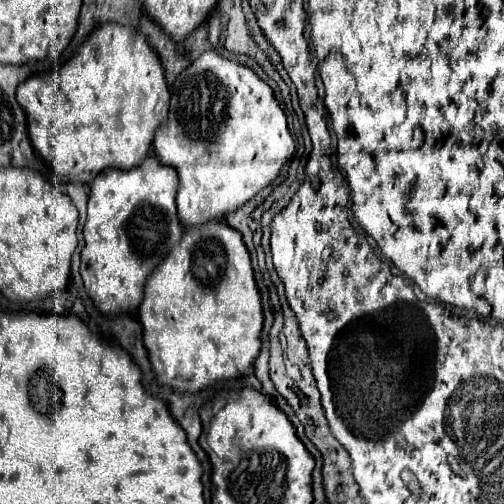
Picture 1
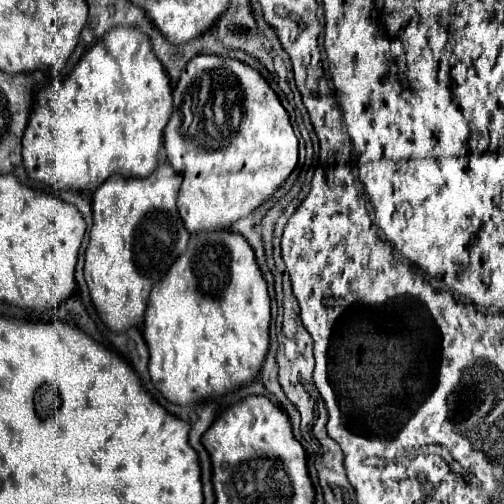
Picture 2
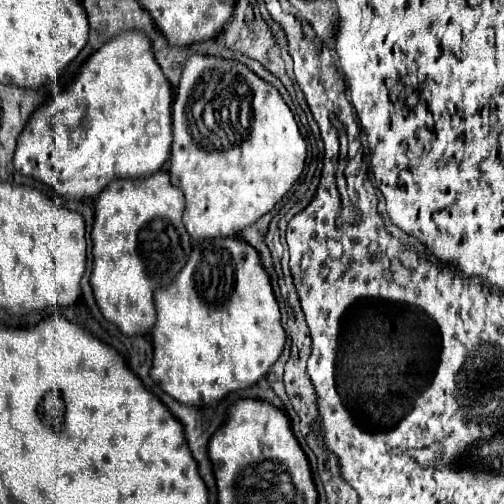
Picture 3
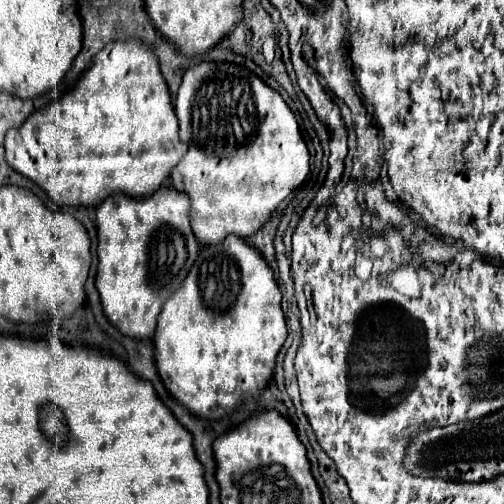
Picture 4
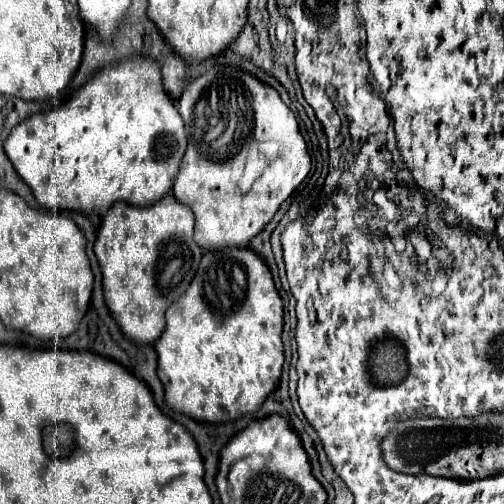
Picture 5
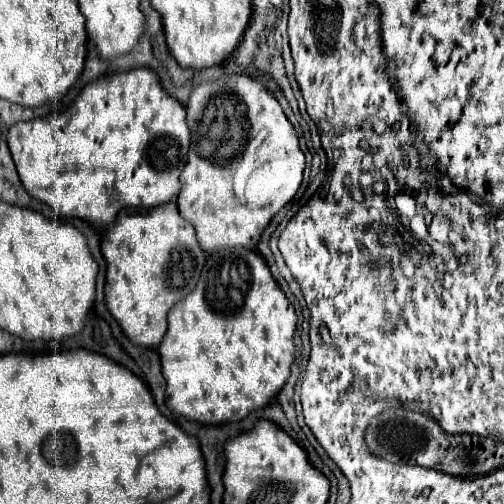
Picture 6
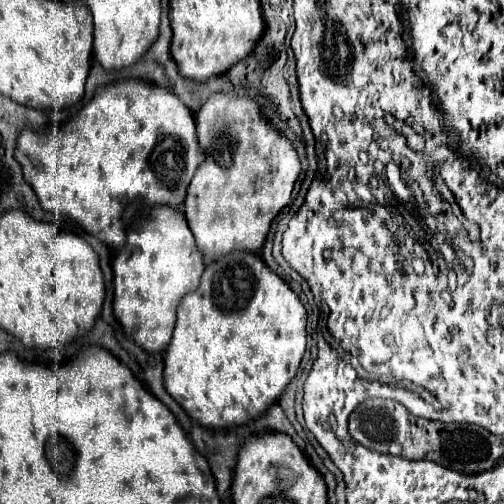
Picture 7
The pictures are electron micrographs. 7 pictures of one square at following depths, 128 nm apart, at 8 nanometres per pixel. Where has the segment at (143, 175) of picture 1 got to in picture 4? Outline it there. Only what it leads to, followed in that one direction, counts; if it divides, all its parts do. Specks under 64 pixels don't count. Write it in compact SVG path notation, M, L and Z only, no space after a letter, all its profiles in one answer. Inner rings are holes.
M162 186L148 198L132 198L122 192L114 192L96 208L96 230L98 230L96 290L100 292L106 318L122 334L138 340L152 338L162 302L182 284L184 276L192 268L198 256L198 242L190 230L188 212L190 212L188 196L176 192L172 186Z

